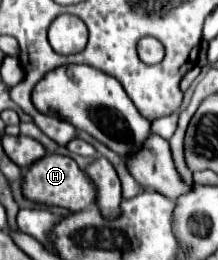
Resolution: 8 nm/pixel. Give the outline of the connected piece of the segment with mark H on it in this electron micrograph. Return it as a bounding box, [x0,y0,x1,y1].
[22,154,96,212]

